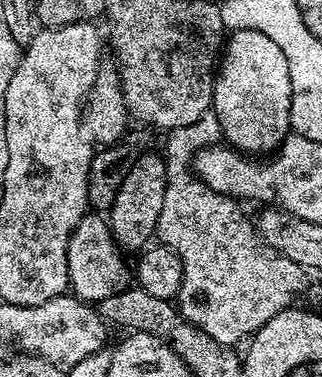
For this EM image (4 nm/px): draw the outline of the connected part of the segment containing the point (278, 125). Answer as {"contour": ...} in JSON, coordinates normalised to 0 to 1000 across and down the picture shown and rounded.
{"contour":[[[745,72],[714,88],[671,183],[658,300],[674,308],[696,374],[720,395],[773,414],[823,414],[879,385],[904,350],[907,212],[882,133],[835,95],[792,77]]]}

